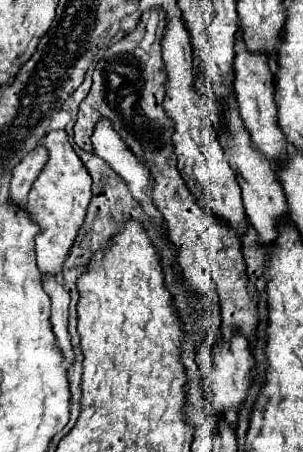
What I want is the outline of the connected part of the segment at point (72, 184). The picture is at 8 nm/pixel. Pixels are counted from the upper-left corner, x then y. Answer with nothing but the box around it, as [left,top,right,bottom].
[27,131,91,275]

